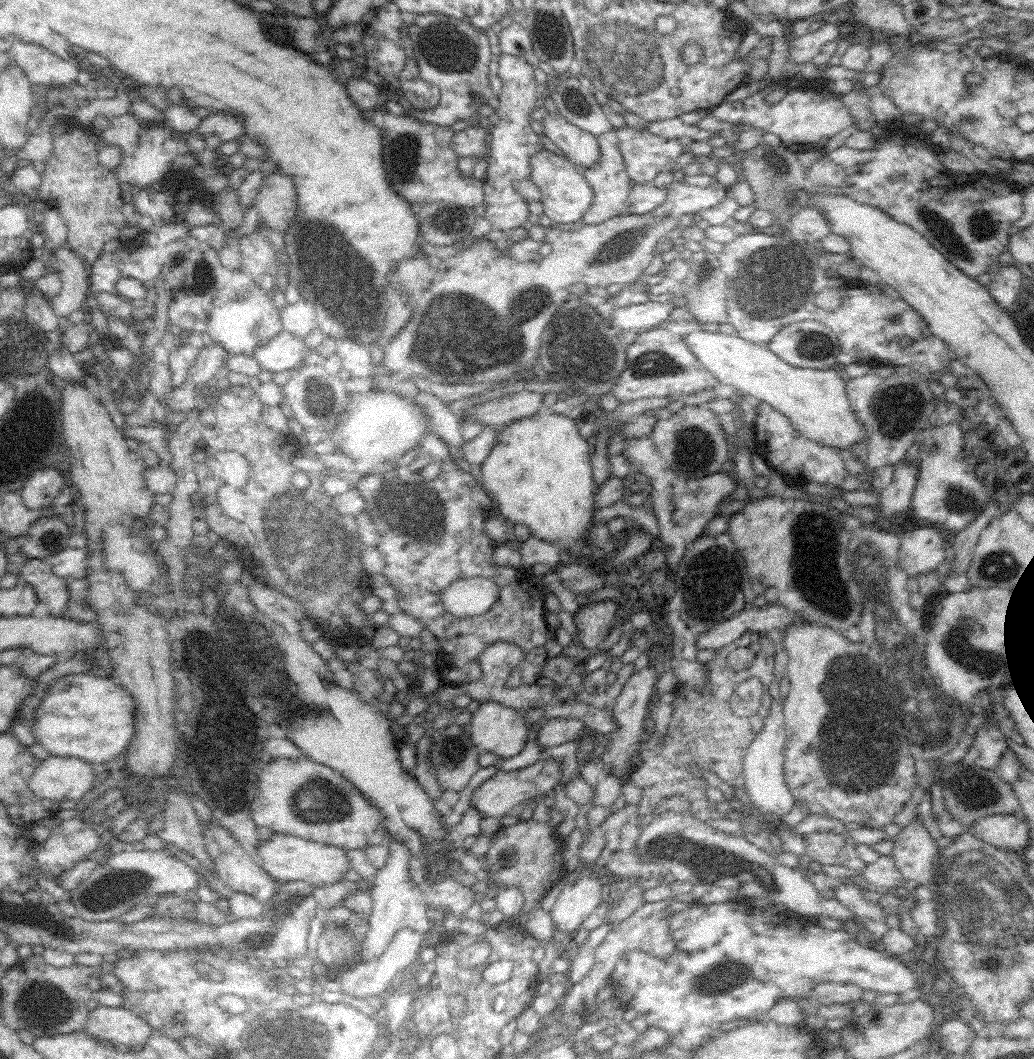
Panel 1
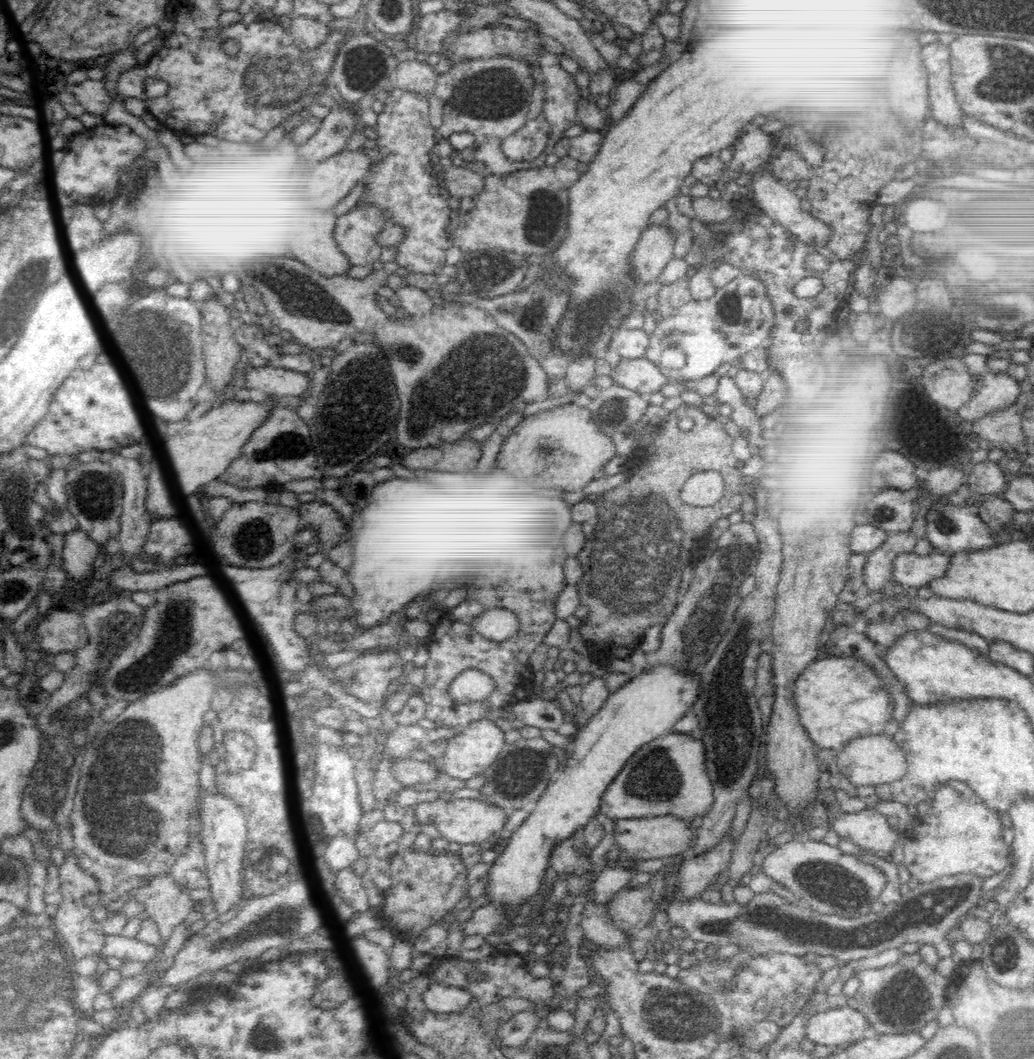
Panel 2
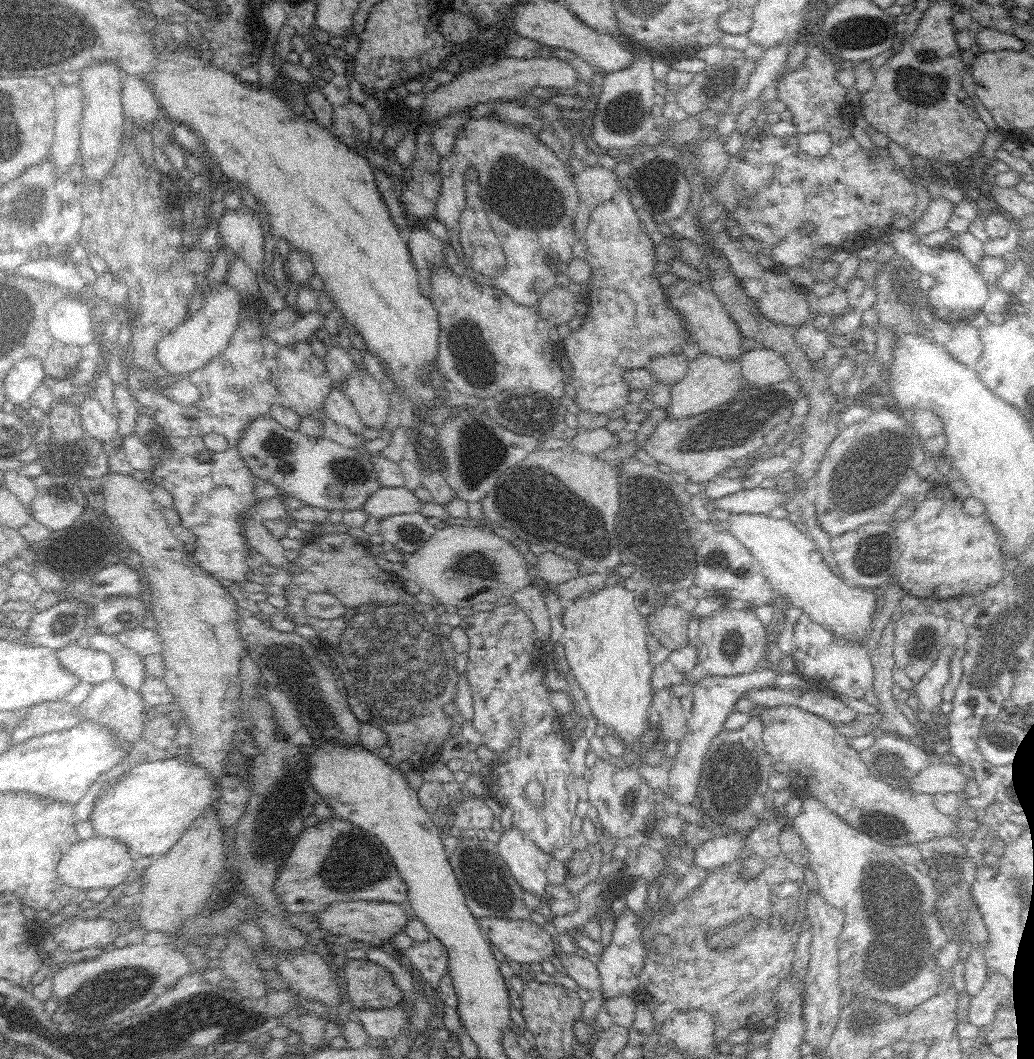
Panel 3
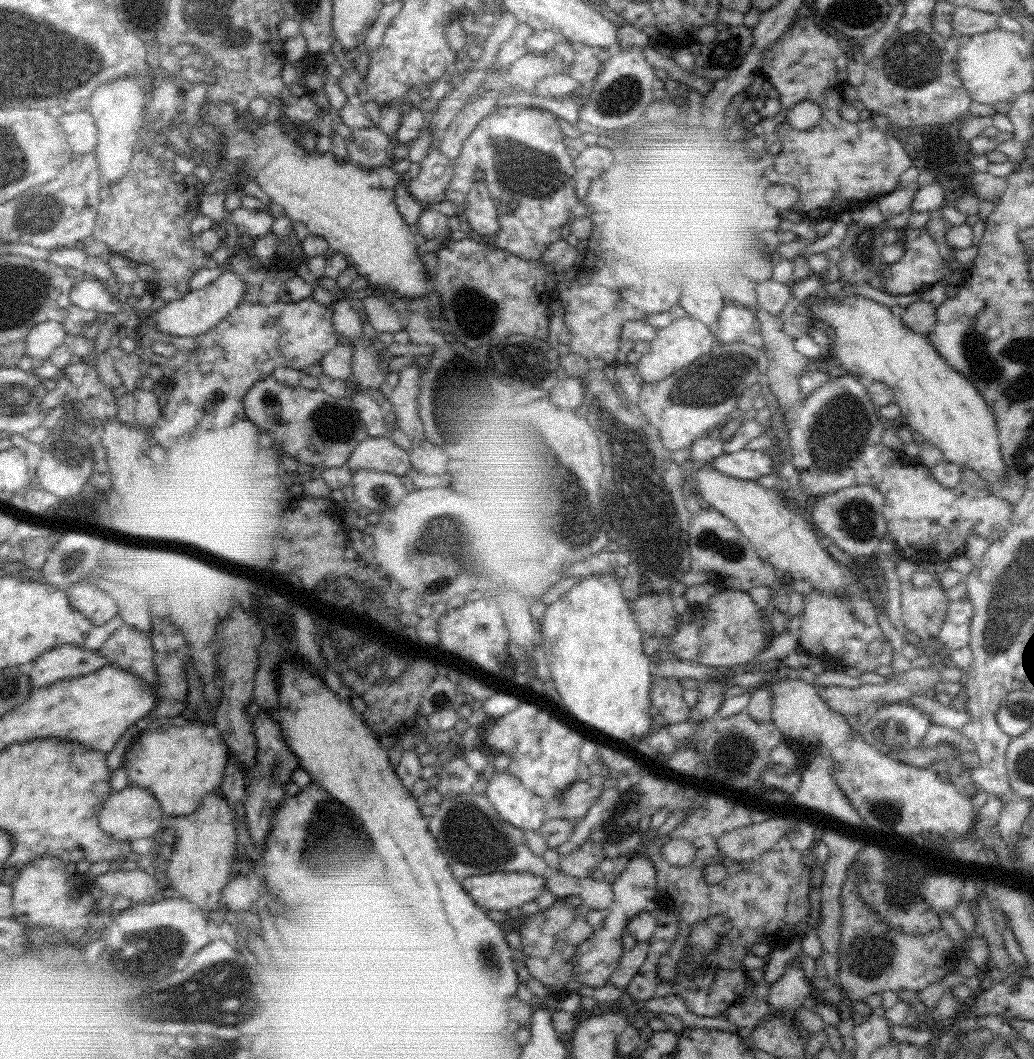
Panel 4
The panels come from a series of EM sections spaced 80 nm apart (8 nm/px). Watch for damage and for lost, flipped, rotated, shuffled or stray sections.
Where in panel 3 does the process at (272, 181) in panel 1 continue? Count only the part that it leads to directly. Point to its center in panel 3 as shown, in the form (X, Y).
(371, 400)

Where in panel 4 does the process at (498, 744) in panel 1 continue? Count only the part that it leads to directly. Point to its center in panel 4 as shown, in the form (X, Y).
(523, 810)

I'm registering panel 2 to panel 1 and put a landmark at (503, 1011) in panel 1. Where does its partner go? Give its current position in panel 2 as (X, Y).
(443, 1040)

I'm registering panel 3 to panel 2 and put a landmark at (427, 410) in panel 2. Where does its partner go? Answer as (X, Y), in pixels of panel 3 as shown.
(588, 529)

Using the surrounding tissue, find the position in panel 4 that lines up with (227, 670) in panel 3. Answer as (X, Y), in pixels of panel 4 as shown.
(219, 616)

